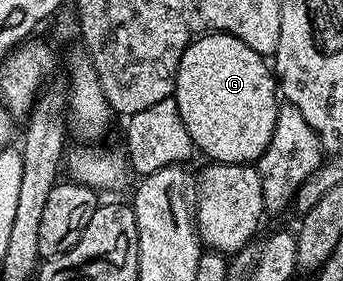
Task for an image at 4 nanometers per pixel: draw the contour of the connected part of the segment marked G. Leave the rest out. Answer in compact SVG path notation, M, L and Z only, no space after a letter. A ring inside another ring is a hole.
M209 33L201 35L198 39L193 39L192 44L182 53L182 61L178 65L174 98L178 105L178 113L182 113L182 121L186 125L186 133L190 133L190 141L192 142L193 148L195 148L199 154L201 151L201 153L208 158L208 161L212 163L255 164L266 153L266 145L270 145L270 137L274 137L274 125L276 124L280 107L278 106L278 84L273 68L265 56L254 53L254 49L250 49L250 45L238 41L238 37L234 37L233 35Z

